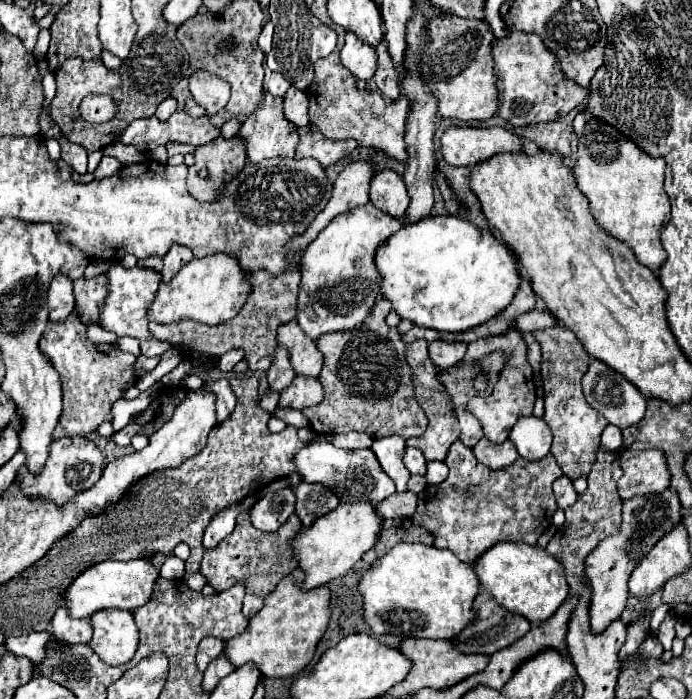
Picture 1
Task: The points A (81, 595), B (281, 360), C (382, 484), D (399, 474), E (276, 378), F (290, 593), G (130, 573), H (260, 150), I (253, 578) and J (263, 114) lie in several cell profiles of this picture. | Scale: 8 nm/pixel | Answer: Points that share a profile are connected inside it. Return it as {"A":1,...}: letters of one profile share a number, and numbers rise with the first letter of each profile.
{"A":1,"B":2,"C":3,"D":4,"E":2,"F":5,"G":1,"H":6,"I":7,"J":6}

